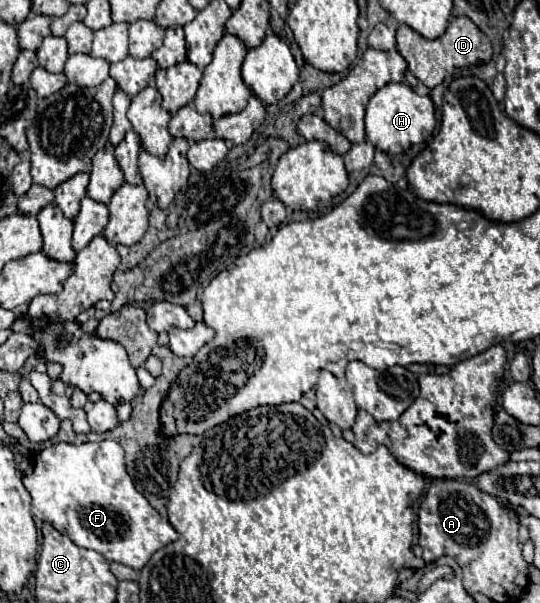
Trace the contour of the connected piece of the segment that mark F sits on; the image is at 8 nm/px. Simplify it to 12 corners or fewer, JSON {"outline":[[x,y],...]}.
{"outline":[[114,440],[30,458],[32,516],[134,570],[178,538]]}

